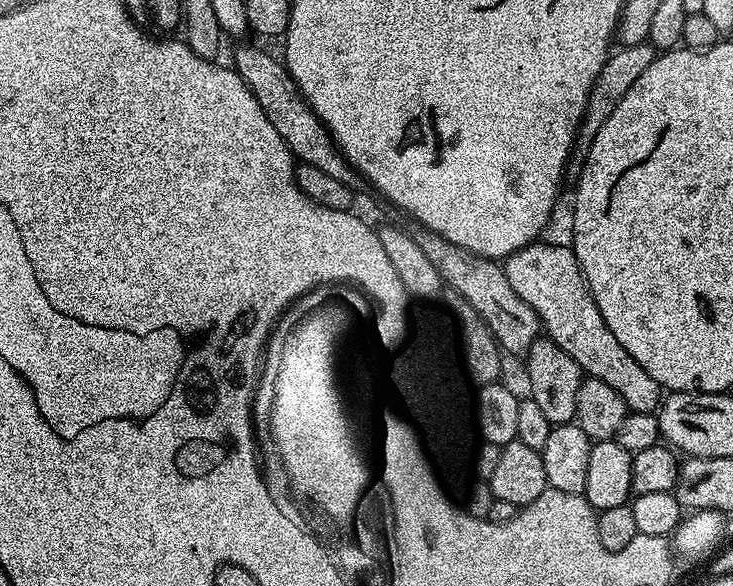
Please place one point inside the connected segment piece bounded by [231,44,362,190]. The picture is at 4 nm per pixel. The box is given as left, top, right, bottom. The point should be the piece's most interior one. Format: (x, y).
(305, 135)

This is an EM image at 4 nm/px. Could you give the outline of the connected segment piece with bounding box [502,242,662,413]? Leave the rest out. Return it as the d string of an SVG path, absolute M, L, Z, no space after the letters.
M537 242L528 244L522 250L512 252L504 257L502 267L506 274L506 282L518 298L526 301L536 311L547 339L564 344L562 350L568 348L566 354L578 362L578 366L588 376L606 382L626 402L629 410L634 412L655 413L662 403L660 385L622 350L622 342L610 334L602 314L598 314L598 306L588 289L588 283L580 272L580 263L576 260L571 247L564 244L544 244Z

